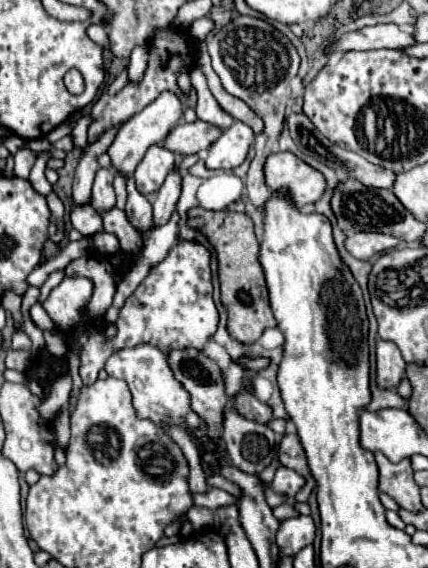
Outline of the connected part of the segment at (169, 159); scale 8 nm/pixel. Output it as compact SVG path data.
M152 144L134 170L138 192L142 192L144 196L154 194L162 186L168 172L174 168L174 158L174 152L170 152L162 144Z

